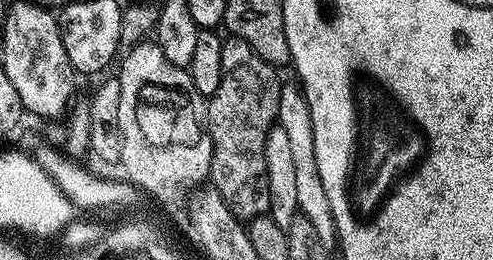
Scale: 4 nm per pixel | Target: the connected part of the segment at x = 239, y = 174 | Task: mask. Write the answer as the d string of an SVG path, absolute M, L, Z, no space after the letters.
M227 36L223 40L220 67L220 87L216 87L206 106L206 123L212 139L209 180L239 219L265 217L270 212L270 196L264 147L278 120L283 82L274 74L275 66L260 59L239 37Z

